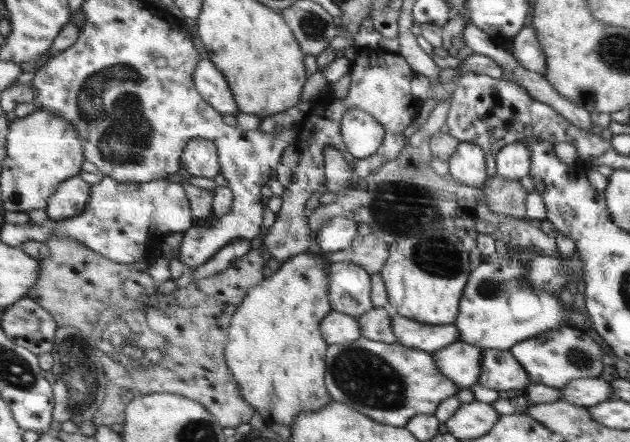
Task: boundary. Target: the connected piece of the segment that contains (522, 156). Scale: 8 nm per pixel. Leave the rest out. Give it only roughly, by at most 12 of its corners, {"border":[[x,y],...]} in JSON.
{"border":[[525,143],[505,146],[495,157],[497,175],[520,180],[531,174]]}

